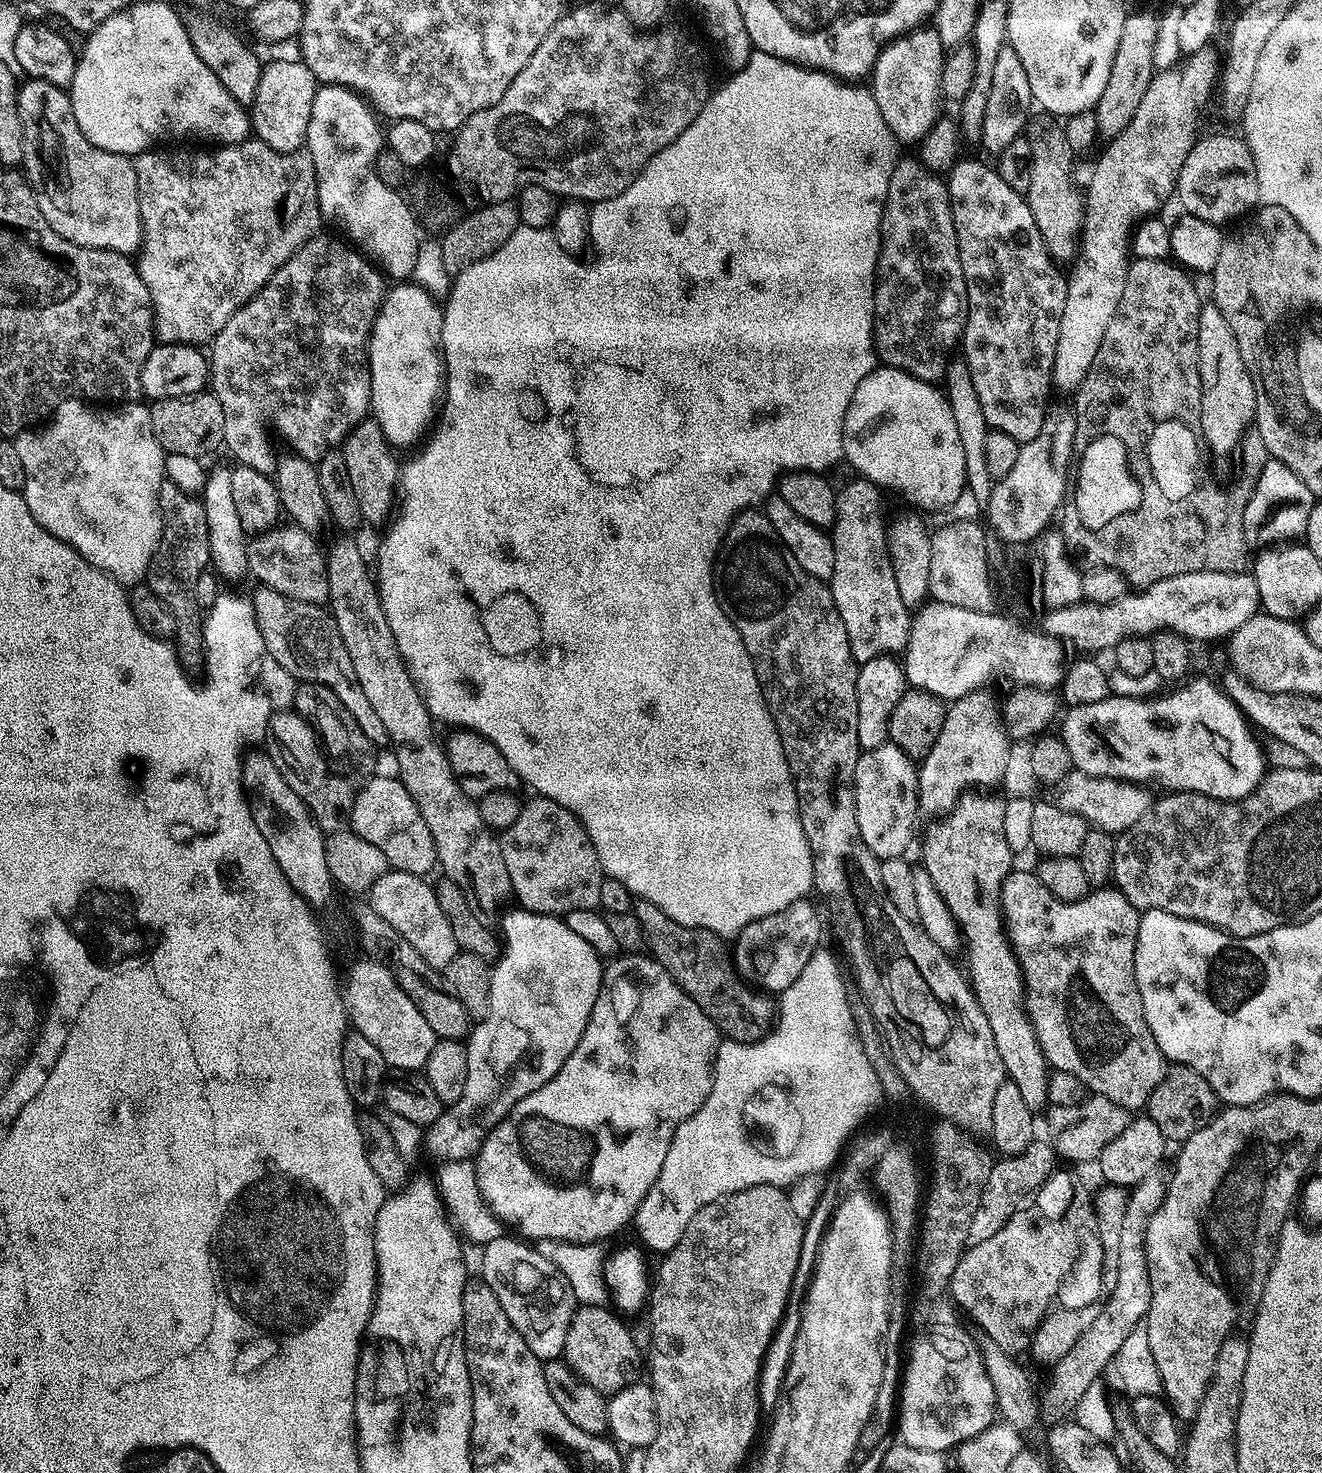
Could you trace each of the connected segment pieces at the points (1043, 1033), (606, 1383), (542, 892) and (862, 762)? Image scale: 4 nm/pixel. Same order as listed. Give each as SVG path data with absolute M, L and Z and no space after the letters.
M1013 870L1009 872L1002 888L1001 905L1004 907L1004 922L1008 933L1008 941L1012 944L1012 951L1016 953L1017 960L1020 961L1020 972L1024 976L1028 1017L1032 1019L1032 1029L1036 1032L1040 1048L1044 1051L1044 1056L1049 1065L1057 1072L1074 1074L1074 1078L1082 1078L1082 1082L1088 1088L1089 1093L1104 1095L1127 1110L1143 1109L1148 1103L1154 1086L1158 1086L1158 1082L1162 1082L1166 1071L1166 1061L1158 1042L1154 1042L1154 1034L1150 1034L1150 1026L1146 1022L1146 1014L1142 1010L1142 998L1138 994L1138 986L1136 985L1134 954L1138 942L1138 926L1140 925L1141 913L1121 892L1112 886L1100 888L1097 892L1096 889L1089 891L1088 895L1080 900L1059 900L1054 898L1054 894L1050 894L1050 890L1046 890L1046 886L1042 886L1042 882L1038 882L1036 873L1032 870L1028 870L1028 872Z
M603 1303L580 1304L573 1311L562 1356L594 1390L613 1394L637 1379L636 1367L641 1367L642 1352L636 1349L636 1340L620 1322L621 1317L611 1307L604 1307Z
M532 798L532 800L523 805L518 814L518 822L514 822L514 826L510 826L505 832L499 833L500 849L502 850L502 862L506 862L506 874L510 878L511 895L516 895L516 900L521 909L526 912L537 912L543 916L558 916L563 917L569 912L578 910L590 910L591 908L600 908L600 899L602 898L602 882L606 879L604 872L600 868L598 862L598 854L594 850L594 846L590 842L590 834L586 832L582 826L582 822L570 810L566 810L558 802L553 800L545 800L543 798Z
M891 742L861 751L851 785L856 794L856 817L864 847L877 861L903 857L912 840L920 807L918 768L913 757Z

